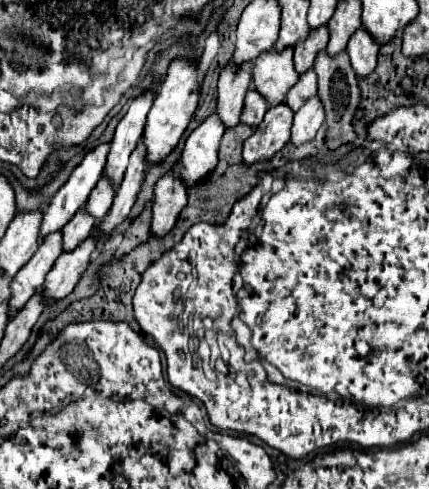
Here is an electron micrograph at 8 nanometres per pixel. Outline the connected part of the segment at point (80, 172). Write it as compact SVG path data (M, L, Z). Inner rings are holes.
M100 144L92 152L88 152L80 166L74 168L68 182L56 192L48 210L44 212L44 220L40 224L40 240L44 240L50 232L58 232L64 224L74 216L88 200L96 182L102 176L102 168L106 164L108 144Z

